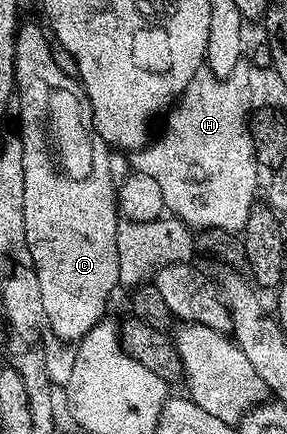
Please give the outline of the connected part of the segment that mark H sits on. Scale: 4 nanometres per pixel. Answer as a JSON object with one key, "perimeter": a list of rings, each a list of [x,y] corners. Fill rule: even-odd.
{"perimeter":[[[197,72],[175,105],[167,111],[168,123],[164,126],[164,135],[157,142],[156,139],[149,141],[144,149],[131,155],[133,171],[149,174],[158,180],[165,211],[197,231],[218,228],[239,235],[252,207],[258,202],[256,185],[260,182],[261,171],[258,169],[254,140],[248,127],[250,107],[253,105],[252,90],[234,81],[221,80],[209,72]]]}

